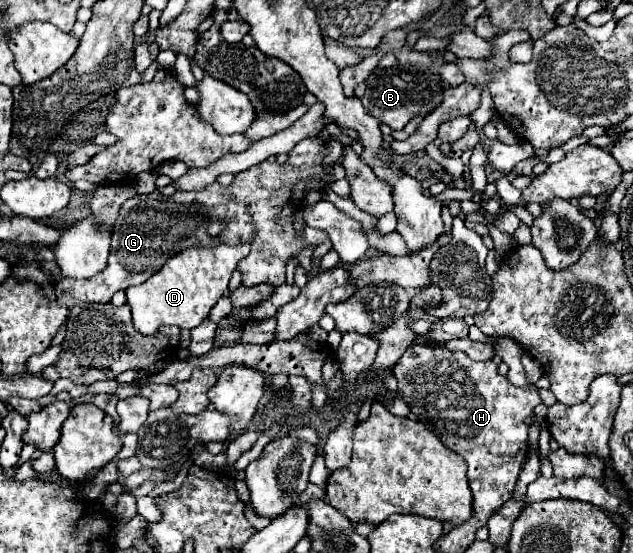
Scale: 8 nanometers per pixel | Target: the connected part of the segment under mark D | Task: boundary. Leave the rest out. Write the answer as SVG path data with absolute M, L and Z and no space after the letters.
M249 244L187 248L181 254L175 254L157 274L153 274L153 278L149 278L149 282L143 282L141 286L131 286L125 292L127 304L131 306L133 314L133 326L145 336L155 334L157 328L163 324L173 324L187 330L199 326L203 320L207 320L209 310L215 306L215 302L227 292L227 284L237 262L247 254Z

